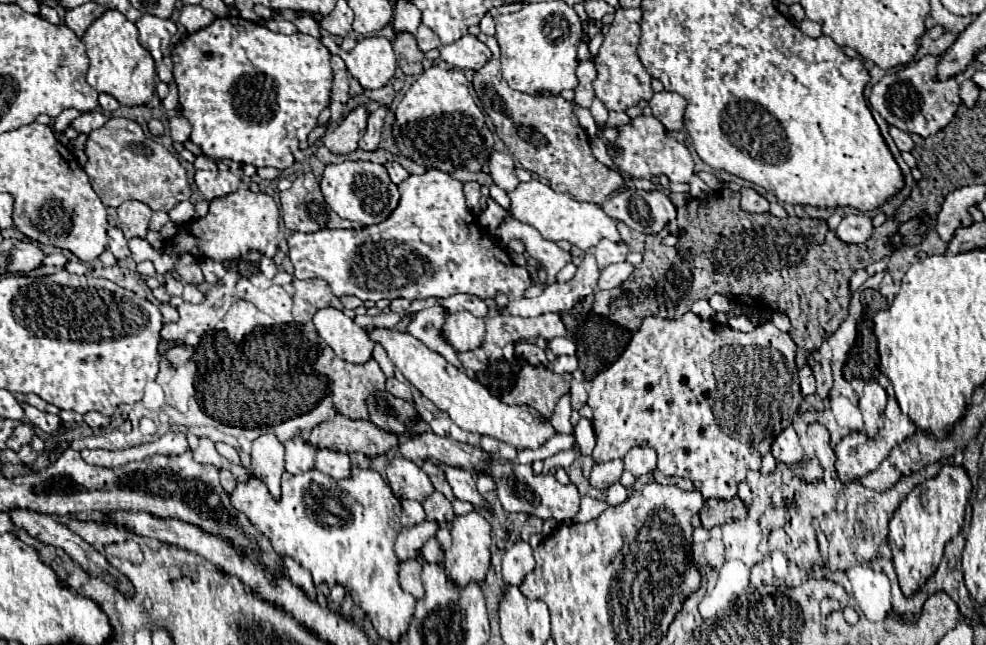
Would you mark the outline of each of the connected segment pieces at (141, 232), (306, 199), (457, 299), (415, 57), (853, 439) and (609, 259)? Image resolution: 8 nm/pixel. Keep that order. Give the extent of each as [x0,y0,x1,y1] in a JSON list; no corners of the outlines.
[[118,200,152,238],[280,172,358,232],[440,294,488,316],[392,32,424,76],[836,386,916,482],[594,222,630,270]]

